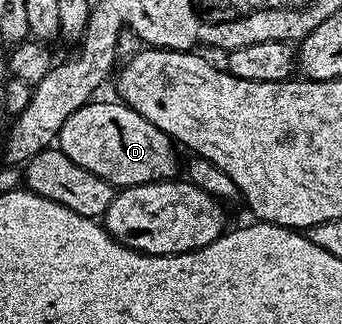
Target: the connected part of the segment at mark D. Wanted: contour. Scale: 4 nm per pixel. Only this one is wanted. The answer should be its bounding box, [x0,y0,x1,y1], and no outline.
[56,104,179,189]

